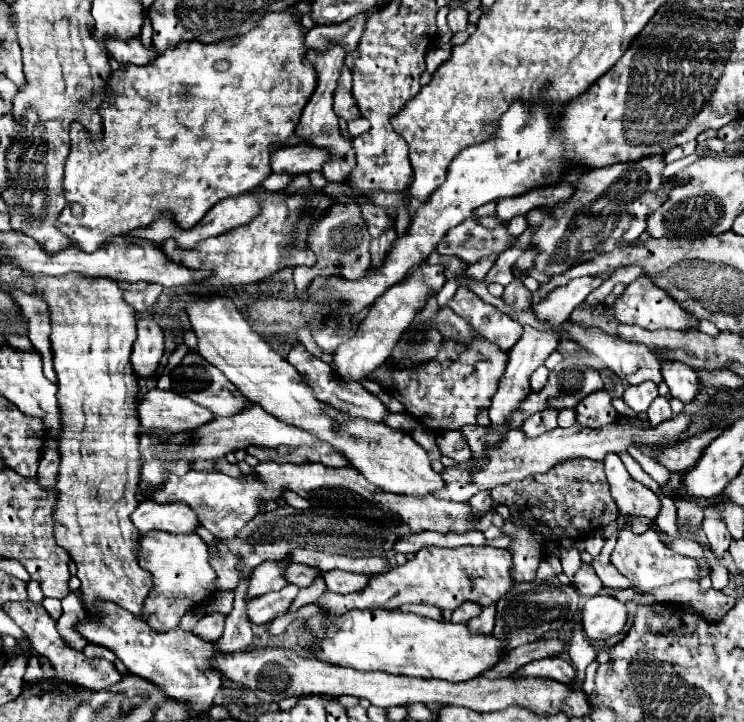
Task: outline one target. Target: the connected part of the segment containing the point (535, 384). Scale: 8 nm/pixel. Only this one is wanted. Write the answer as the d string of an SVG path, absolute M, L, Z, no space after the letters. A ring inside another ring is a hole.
M539 367L539 369L531 375L531 389L533 389L533 391L541 391L543 385L547 383L547 375L549 375L549 369L547 369L547 367Z

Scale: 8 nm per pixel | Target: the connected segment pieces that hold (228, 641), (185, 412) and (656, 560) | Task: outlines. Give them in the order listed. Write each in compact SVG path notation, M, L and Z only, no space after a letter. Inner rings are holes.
M249 581L241 583L239 589L235 589L235 605L233 611L229 613L227 621L225 621L225 633L223 637L215 643L217 651L223 653L231 653L231 651L245 651L251 649L251 641L253 641L253 633L251 633L251 623L245 619L245 609L247 609L247 601L243 599L243 593L247 589Z
M151 389L139 405L141 427L149 431L165 429L171 433L181 433L181 431L205 425L213 419L215 415L209 409L173 391Z
M627 525L617 539L617 545L611 555L611 563L617 567L621 575L625 575L637 591L647 593L653 587L667 585L671 581L681 581L681 579L695 579L699 575L699 567L693 557L679 555L665 547L659 539L657 533L645 533L645 535L633 535L631 525Z

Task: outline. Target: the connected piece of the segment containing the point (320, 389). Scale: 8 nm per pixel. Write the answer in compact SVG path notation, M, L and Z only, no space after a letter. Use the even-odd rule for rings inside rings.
M297 343L291 349L291 353L287 355L287 361L299 371L299 375L313 389L313 393L315 393L315 397L319 401L329 403L331 407L335 407L339 411L345 411L351 417L363 417L363 419L369 419L369 421L383 421L385 415L389 415L389 411L385 409L385 405L375 395L371 395L361 383L339 383L339 379L335 379L335 371L331 371L331 365L325 363L325 361L321 361L319 357L307 353L307 349L303 345Z

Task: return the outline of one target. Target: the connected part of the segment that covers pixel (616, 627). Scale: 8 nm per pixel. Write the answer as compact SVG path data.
M611 595L589 597L583 607L583 631L589 639L609 639L627 623L627 607Z

